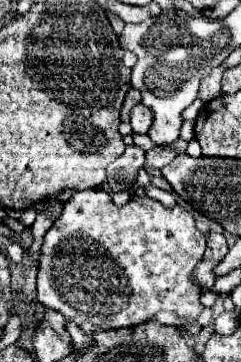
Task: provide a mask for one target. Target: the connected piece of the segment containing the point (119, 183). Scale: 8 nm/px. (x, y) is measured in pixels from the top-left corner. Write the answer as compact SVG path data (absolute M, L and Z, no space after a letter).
M131 145L125 149L125 153L107 167L107 183L111 191L123 191L131 189L135 185L137 173L145 163L145 151L137 145Z

